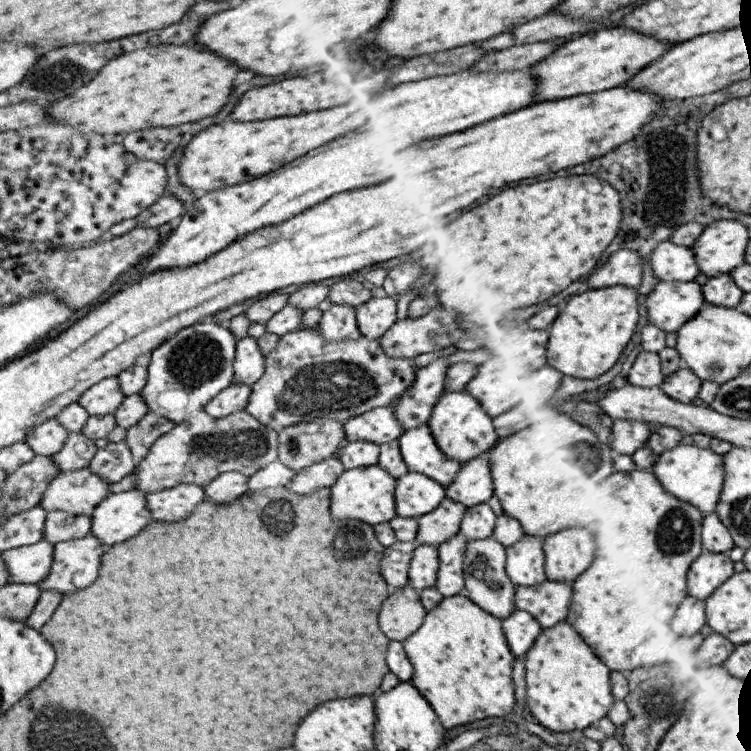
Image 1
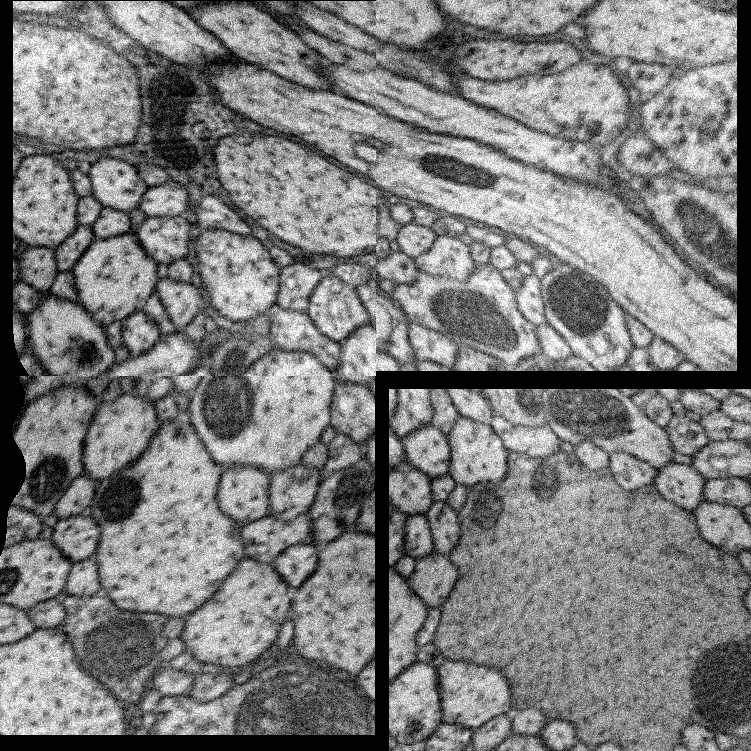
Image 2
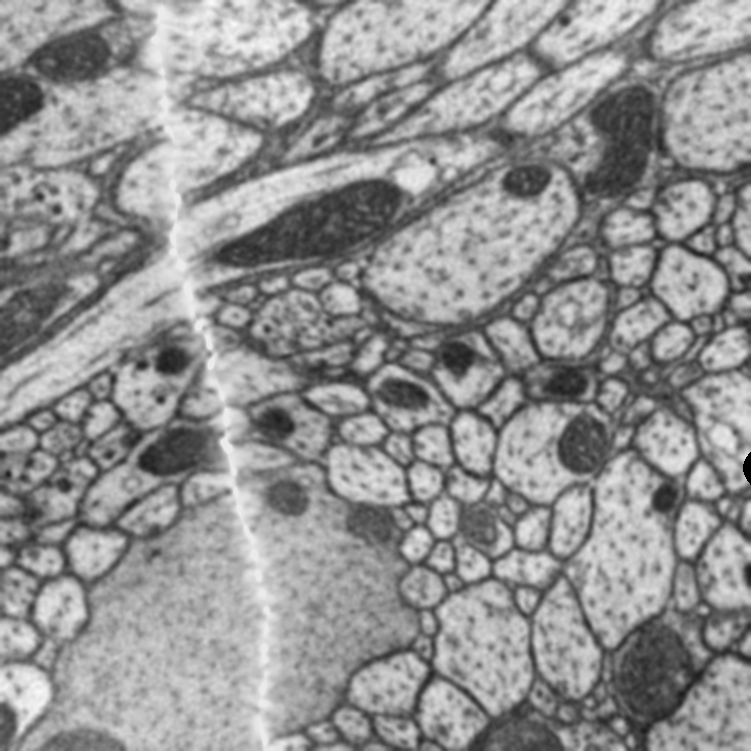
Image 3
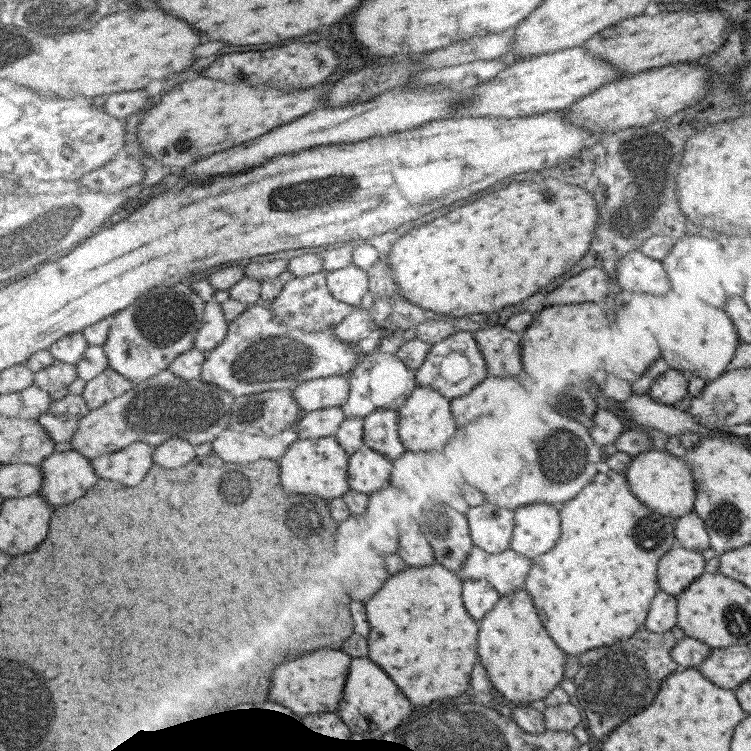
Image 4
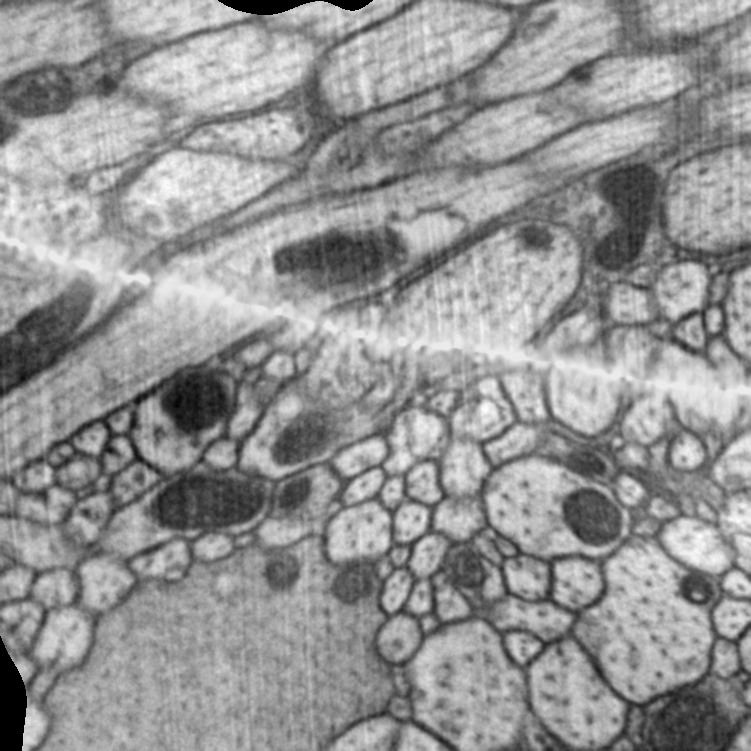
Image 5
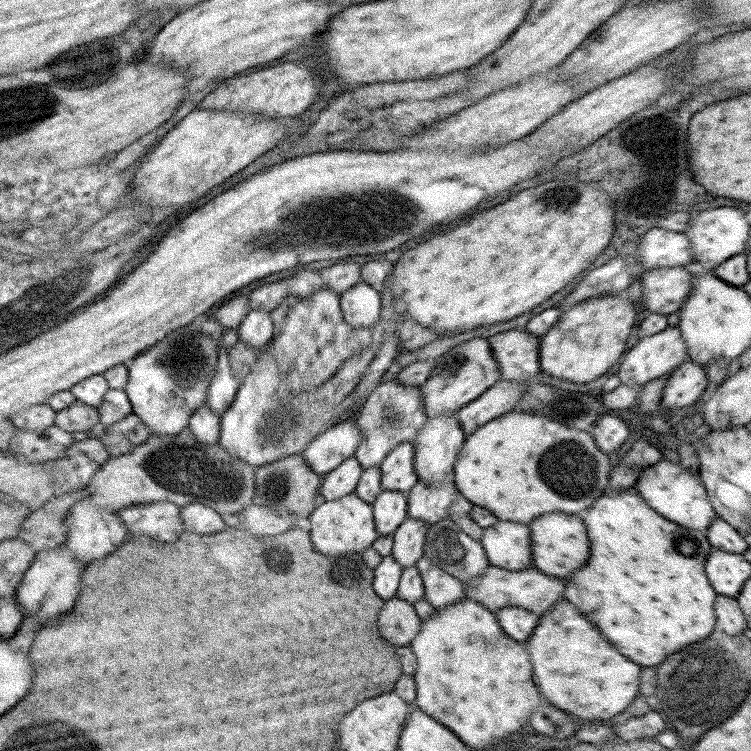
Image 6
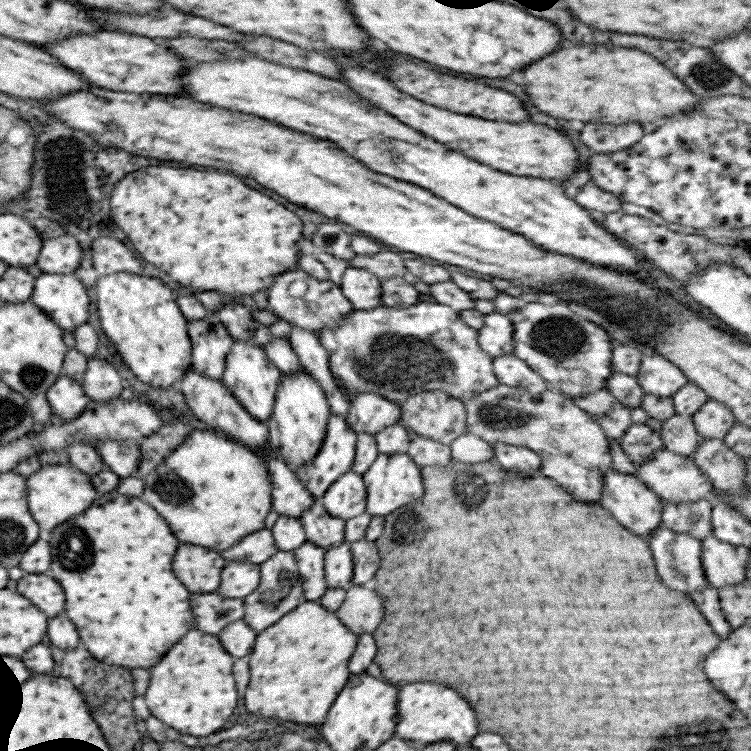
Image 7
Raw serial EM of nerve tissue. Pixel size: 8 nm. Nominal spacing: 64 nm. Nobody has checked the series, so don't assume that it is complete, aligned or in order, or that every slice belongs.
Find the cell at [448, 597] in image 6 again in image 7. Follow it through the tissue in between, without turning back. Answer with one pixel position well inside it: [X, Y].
[310, 561]

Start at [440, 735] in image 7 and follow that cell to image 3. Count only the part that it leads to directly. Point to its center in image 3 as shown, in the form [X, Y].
[391, 687]

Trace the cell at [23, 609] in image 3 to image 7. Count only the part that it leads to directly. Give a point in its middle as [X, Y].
[721, 566]

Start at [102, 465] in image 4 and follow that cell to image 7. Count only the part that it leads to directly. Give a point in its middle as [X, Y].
[579, 483]

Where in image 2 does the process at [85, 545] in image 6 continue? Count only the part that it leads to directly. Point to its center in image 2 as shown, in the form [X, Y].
[681, 486]

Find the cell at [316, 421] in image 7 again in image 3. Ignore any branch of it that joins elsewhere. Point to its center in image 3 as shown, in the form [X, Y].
[476, 439]

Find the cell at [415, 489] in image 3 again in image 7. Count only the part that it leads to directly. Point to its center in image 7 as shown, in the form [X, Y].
[345, 498]

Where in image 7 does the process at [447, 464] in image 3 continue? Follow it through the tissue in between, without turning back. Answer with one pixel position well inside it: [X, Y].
[335, 453]

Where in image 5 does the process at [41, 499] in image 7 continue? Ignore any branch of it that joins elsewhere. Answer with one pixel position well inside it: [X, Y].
[697, 545]

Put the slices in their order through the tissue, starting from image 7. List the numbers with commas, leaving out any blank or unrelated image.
7, 1, 2, 4, 5, 6, 3

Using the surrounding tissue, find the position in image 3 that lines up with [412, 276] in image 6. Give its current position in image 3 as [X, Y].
[388, 268]

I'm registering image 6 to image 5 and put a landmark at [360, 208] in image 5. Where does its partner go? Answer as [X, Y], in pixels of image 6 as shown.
[368, 169]

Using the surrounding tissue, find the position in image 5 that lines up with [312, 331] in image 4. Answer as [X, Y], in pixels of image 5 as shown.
[350, 397]

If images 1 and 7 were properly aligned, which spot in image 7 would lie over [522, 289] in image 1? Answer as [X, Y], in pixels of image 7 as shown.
[208, 272]

